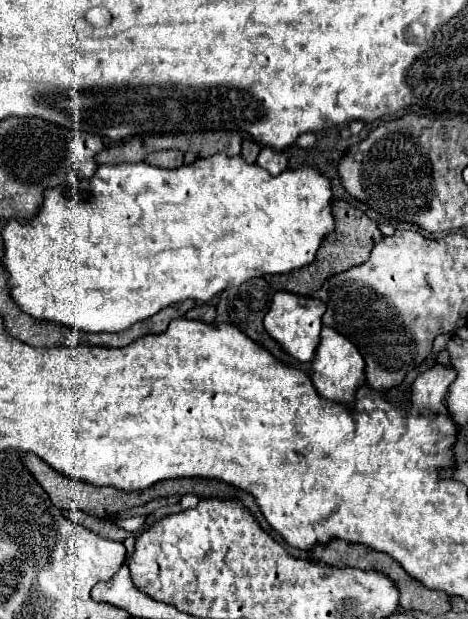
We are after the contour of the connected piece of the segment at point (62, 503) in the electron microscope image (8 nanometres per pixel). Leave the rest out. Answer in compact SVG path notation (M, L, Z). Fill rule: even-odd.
M22 453L24 463L28 465L30 473L40 481L40 485L44 487L44 491L50 493L52 503L58 509L80 509L86 511L88 515L96 515L96 517L106 517L106 515L120 515L130 511L132 507L144 505L156 497L168 497L168 495L184 495L184 493L198 493L198 497L206 497L210 495L210 483L208 479L172 479L172 481L164 481L164 483L156 483L144 491L122 491L116 487L94 487L88 485L84 481L76 481L70 477L64 477L62 473L58 473L56 469L52 469L50 465L46 465L38 455L34 453ZM196 483L200 483L200 489L192 489L196 487ZM192 485L192 487L190 487Z

